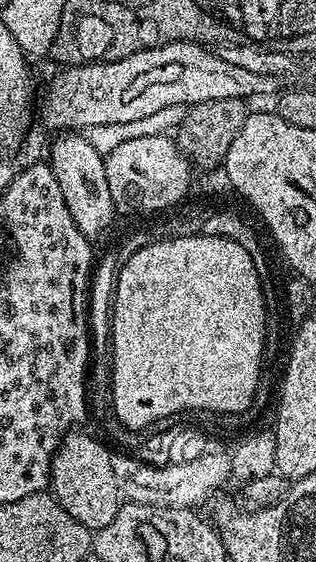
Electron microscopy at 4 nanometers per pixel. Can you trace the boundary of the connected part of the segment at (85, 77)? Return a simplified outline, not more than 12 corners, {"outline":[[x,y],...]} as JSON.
{"outline":[[197,42],[59,68],[37,94],[55,132],[161,108],[275,96]]}

